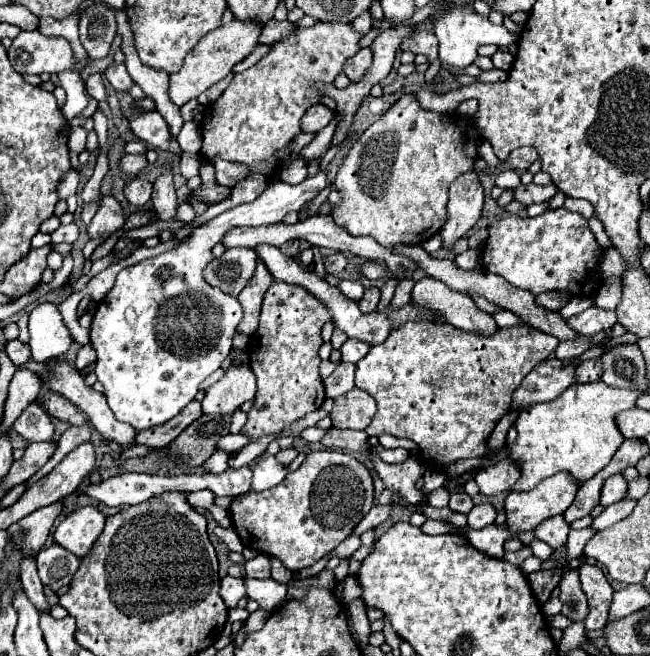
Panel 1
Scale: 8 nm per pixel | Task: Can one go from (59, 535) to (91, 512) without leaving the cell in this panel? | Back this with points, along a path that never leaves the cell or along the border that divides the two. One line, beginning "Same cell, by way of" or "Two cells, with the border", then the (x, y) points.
Same cell, by way of (68, 539)

